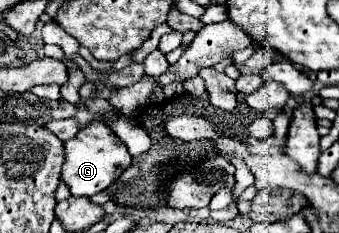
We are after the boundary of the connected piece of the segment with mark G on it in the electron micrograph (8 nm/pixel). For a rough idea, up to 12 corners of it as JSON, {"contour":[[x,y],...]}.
{"contour":[[104,122],[64,142],[72,196],[108,188],[132,164]]}

